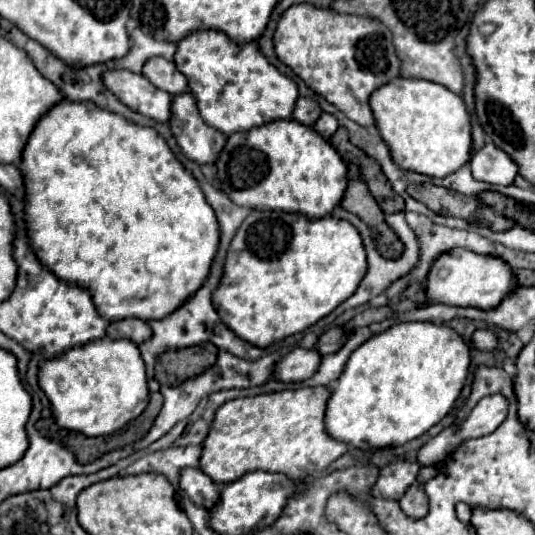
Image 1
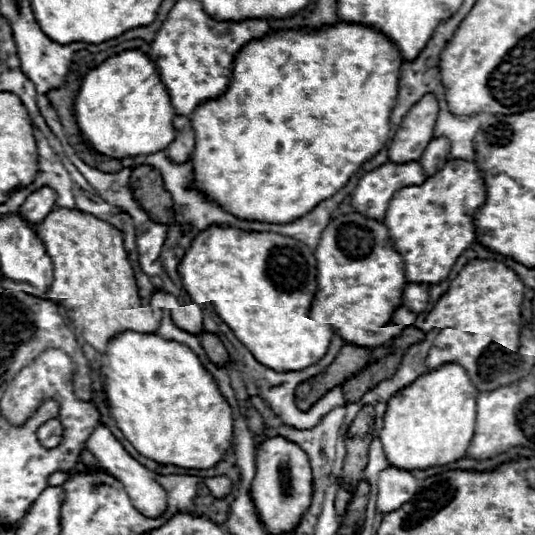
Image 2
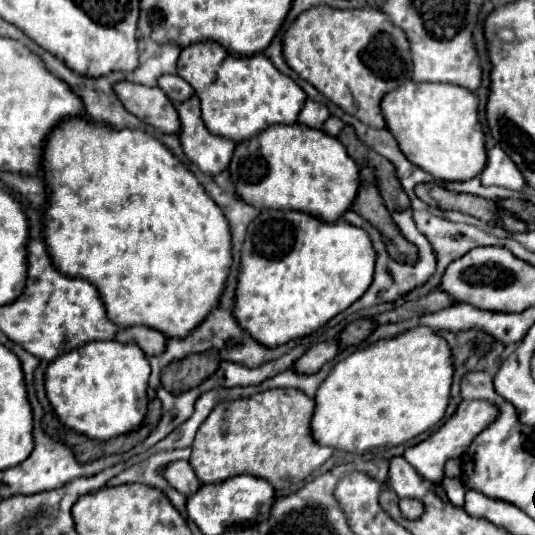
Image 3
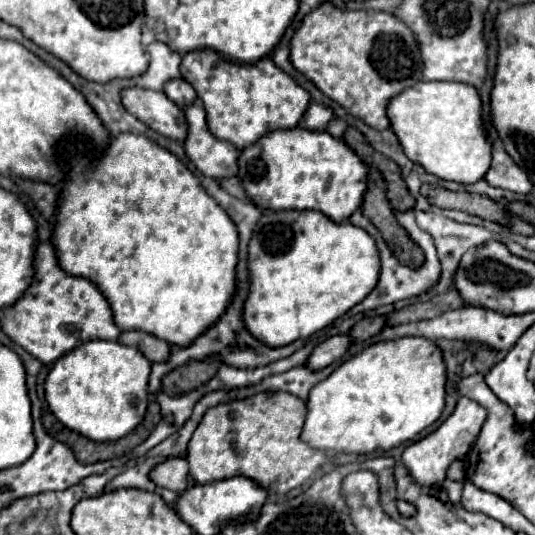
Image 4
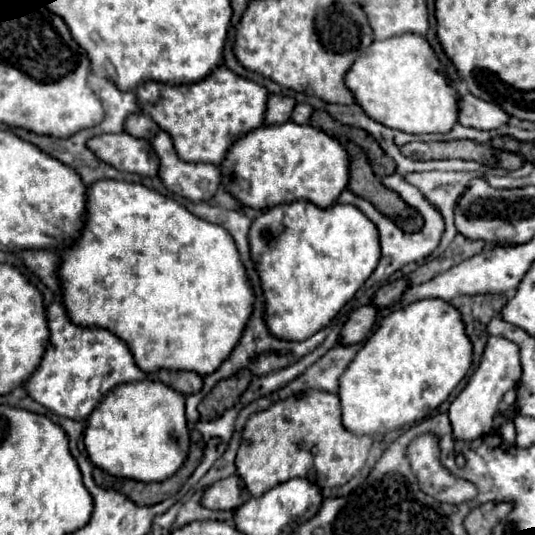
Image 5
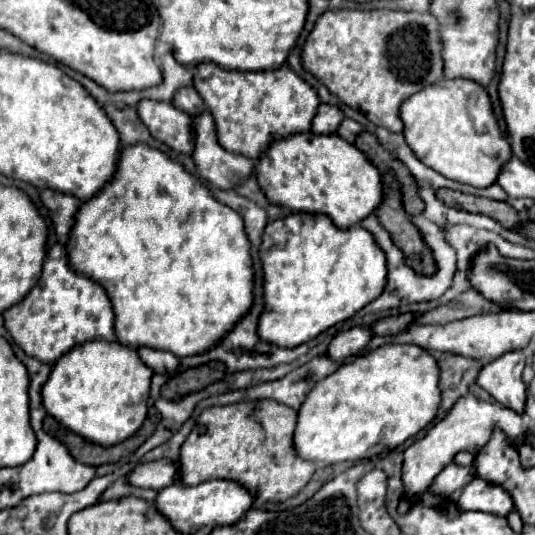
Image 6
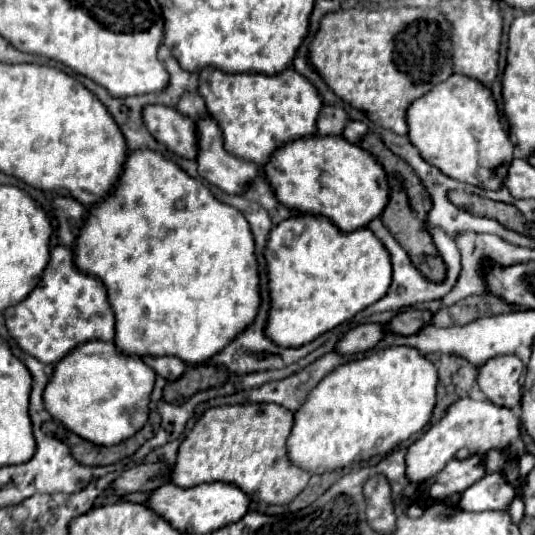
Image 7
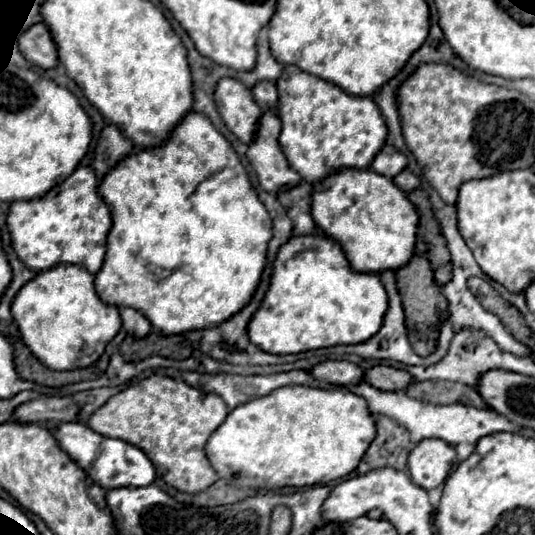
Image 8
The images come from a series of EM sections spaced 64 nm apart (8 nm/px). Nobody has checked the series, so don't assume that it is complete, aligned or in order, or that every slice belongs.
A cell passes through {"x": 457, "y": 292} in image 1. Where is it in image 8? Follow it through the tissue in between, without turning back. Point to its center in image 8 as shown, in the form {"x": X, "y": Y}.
{"x": 534, "y": 404}

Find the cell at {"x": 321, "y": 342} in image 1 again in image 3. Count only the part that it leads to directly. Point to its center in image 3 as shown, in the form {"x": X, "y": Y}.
{"x": 354, "y": 334}

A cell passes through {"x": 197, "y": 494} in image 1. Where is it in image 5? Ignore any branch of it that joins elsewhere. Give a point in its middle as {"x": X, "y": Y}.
{"x": 228, "y": 493}

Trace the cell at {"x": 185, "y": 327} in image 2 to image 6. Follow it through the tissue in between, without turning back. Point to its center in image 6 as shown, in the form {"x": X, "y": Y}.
{"x": 355, "y": 341}

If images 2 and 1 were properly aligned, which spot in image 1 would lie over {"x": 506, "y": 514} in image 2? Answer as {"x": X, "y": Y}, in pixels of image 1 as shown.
{"x": 530, "y": 59}

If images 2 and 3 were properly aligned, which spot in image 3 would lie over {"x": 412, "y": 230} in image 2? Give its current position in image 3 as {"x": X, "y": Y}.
{"x": 243, "y": 111}

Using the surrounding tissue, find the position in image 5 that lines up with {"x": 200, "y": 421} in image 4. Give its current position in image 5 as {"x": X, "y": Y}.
{"x": 245, "y": 434}

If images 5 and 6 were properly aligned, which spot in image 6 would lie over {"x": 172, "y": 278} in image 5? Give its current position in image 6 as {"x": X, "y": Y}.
{"x": 173, "y": 252}

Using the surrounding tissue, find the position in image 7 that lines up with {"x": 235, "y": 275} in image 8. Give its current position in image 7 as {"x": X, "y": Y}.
{"x": 241, "y": 287}

